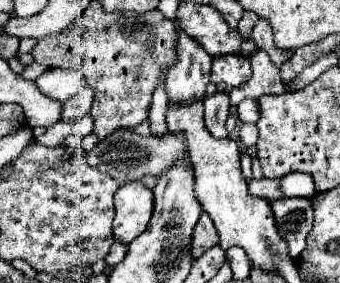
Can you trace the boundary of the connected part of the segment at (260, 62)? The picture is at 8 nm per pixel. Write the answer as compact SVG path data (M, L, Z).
M257 50L255 54L251 54L251 68L253 68L253 76L249 82L233 88L229 92L229 100L231 106L237 106L241 100L245 98L261 98L265 94L281 94L285 92L285 84L279 76L279 66L271 64L271 58L267 56L267 52Z

